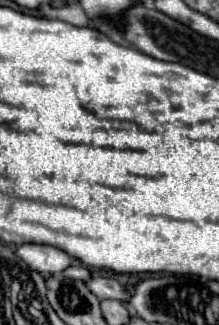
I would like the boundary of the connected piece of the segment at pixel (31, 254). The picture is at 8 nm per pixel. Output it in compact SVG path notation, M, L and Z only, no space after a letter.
M21 244L17 248L19 258L41 274L61 274L67 266L71 266L71 256L55 246L45 244Z

